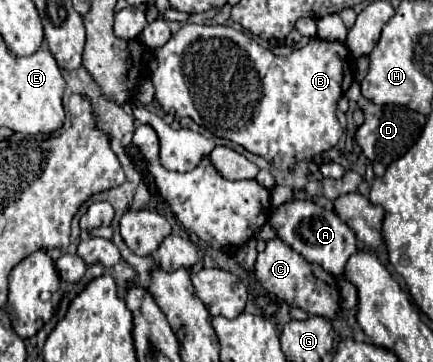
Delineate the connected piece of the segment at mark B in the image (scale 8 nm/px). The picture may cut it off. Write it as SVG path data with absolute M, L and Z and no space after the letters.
M187 23L157 51L157 61L159 67L153 71L151 81L155 85L155 99L165 113L173 113L177 119L191 117L213 135L231 139L267 161L283 157L291 159L293 167L301 159L311 159L333 149L343 135L335 111L339 97L349 89L353 79L345 79L351 53L339 41L311 39L289 57L277 57L233 27Z

